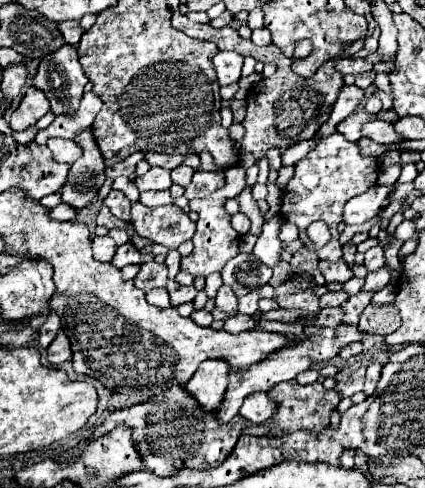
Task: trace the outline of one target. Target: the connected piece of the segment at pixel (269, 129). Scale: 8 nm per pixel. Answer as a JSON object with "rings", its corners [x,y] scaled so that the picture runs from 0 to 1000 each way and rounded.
{"rings":[[[680,119],[661,123],[652,148],[638,160],[614,164],[581,193],[581,238],[572,246],[576,279],[567,287],[567,303],[614,328],[638,299],[671,307],[704,287],[736,283],[751,258],[769,250],[802,176],[807,156],[788,143],[788,123],[760,127],[755,143],[746,143],[736,160],[708,160],[689,152]]]}

